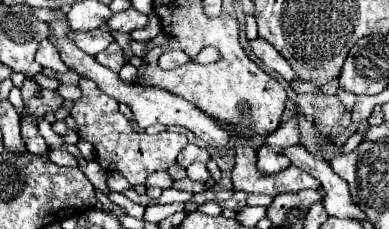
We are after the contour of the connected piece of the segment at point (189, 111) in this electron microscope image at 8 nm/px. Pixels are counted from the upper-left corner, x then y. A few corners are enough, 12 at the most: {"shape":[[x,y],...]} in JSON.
{"shape":[[50,22],[64,64],[124,102],[140,128],[184,126],[228,154],[230,134],[180,96],[124,84]]}

